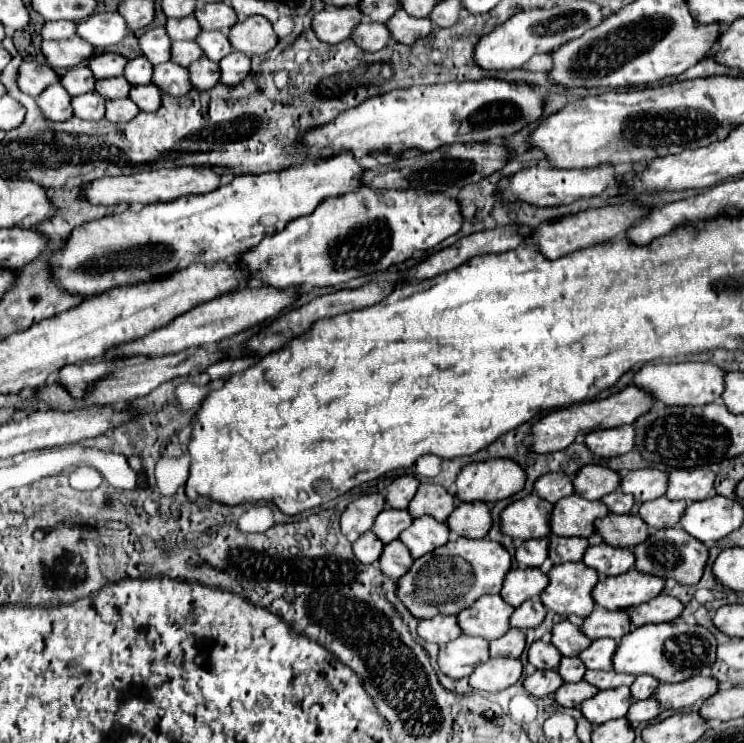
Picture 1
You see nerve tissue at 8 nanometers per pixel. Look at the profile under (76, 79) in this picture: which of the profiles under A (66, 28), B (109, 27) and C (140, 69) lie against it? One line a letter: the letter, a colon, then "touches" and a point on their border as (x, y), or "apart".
A: apart
B: apart
C: apart

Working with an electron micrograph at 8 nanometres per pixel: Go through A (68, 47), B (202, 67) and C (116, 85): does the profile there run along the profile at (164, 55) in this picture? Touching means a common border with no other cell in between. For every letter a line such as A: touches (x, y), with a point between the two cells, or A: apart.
A: apart
B: apart
C: apart

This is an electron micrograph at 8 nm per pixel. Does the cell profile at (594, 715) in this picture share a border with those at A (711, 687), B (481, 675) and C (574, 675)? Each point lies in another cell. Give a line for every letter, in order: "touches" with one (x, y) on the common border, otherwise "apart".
A: apart
B: apart
C: apart

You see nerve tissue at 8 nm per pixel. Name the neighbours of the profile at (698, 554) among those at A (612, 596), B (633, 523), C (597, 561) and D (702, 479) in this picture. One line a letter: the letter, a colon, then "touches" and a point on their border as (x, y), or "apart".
A: touches (649, 573)
B: touches (643, 542)
C: touches (635, 557)
D: apart

